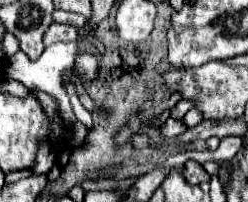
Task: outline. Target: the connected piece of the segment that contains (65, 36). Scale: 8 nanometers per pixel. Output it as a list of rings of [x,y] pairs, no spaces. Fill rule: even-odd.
[[[55,22],[49,26],[49,30],[43,36],[45,46],[51,46],[55,42],[73,42],[73,40],[77,40],[77,28],[67,24],[55,24]]]

